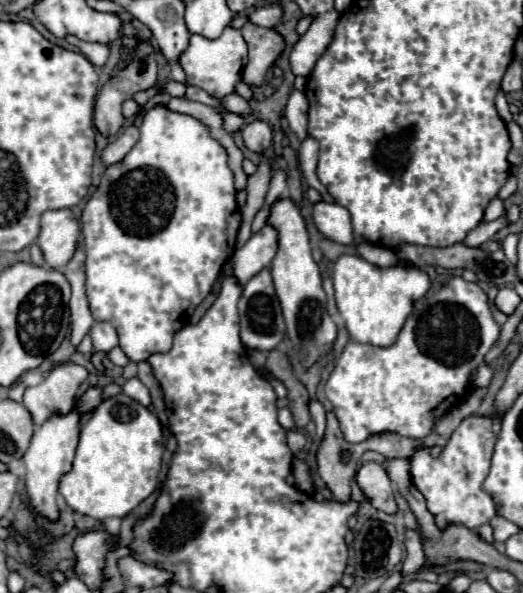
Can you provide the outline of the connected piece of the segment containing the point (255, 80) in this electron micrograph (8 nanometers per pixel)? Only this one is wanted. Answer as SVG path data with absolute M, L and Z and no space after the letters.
M252 22L242 26L242 36L248 44L248 62L242 70L242 82L248 86L262 86L266 70L284 50L284 40L274 28L262 28Z

